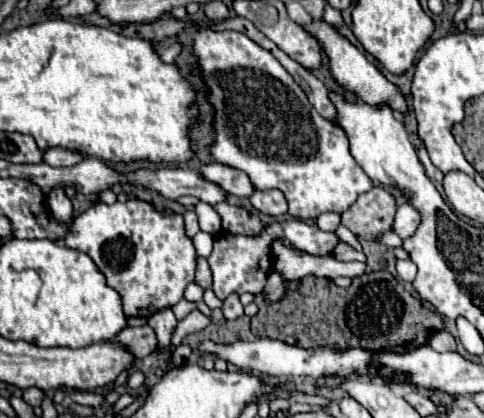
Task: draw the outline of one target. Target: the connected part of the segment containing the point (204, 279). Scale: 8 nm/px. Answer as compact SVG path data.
M197 258L197 268L195 268L195 282L201 286L201 288L211 288L211 270L209 270L209 264L205 258Z

